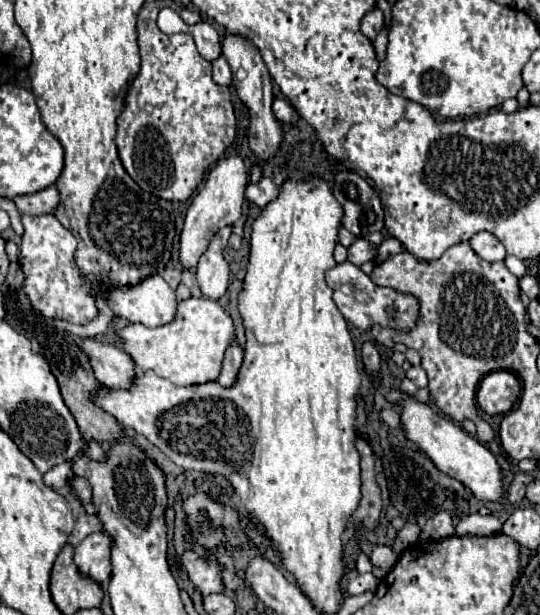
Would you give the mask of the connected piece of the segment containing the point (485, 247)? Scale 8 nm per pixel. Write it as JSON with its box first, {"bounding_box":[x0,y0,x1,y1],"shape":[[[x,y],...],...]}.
{"bounding_box":[469,231,507,261],"shape":[[[487,231],[477,233],[469,243],[471,243],[473,251],[475,251],[481,259],[485,259],[485,261],[503,261],[505,255],[507,255],[503,243],[501,243],[495,235],[491,235],[491,233],[487,233]]]}

